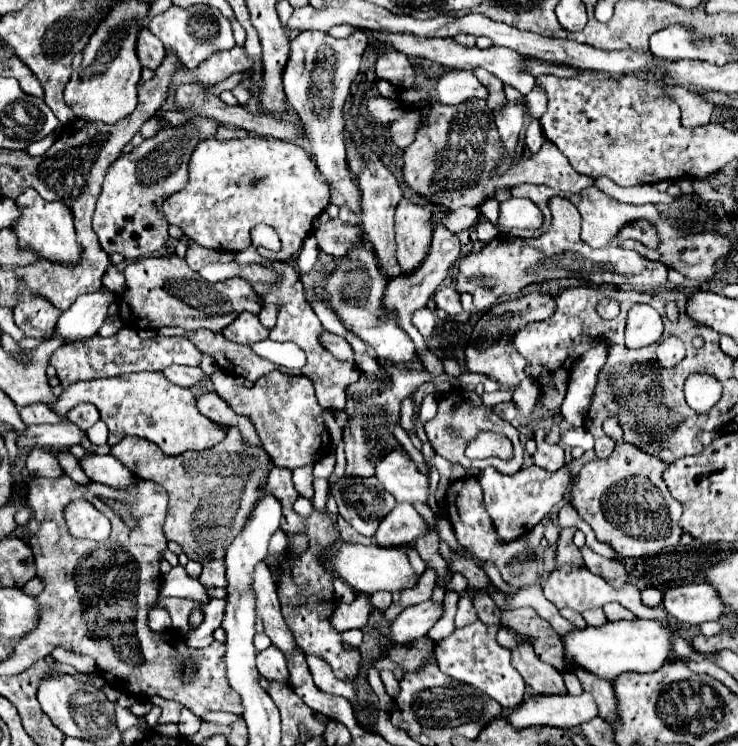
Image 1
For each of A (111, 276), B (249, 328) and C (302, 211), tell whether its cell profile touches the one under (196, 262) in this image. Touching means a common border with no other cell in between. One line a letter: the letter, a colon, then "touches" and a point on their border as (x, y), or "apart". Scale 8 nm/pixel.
A: apart
B: apart
C: touches (204, 246)

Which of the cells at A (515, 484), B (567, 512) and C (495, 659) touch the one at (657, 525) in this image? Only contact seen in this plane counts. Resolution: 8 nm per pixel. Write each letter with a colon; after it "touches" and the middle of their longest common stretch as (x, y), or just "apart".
A: touches (584, 464)
B: touches (578, 514)
C: apart

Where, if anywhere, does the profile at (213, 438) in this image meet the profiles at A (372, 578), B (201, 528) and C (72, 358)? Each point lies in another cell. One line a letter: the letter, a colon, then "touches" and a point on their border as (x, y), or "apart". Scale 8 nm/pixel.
A: apart
B: touches (162, 450)
C: touches (113, 376)

